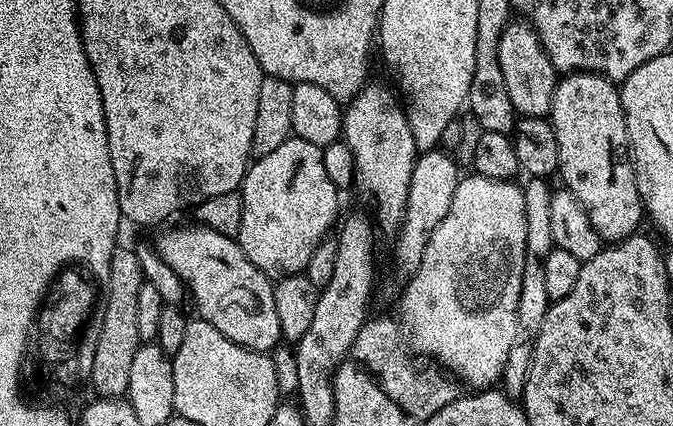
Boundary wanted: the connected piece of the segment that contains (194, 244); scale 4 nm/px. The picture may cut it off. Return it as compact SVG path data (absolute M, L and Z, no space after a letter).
M191 222L185 228L172 228L169 232L164 232L160 236L160 241L154 244L155 251L178 274L183 278L185 285L190 289L190 296L196 299L196 304L201 308L203 319L214 325L222 334L228 338L246 346L253 348L256 352L273 351L272 347L276 343L281 343L280 323L278 322L278 310L274 302L276 293L273 281L240 248L239 243L233 237L220 234L218 230L208 228L199 222Z

